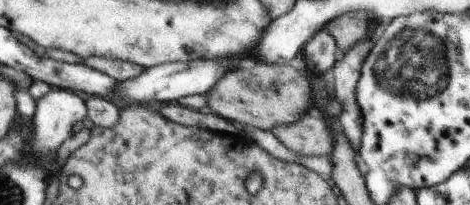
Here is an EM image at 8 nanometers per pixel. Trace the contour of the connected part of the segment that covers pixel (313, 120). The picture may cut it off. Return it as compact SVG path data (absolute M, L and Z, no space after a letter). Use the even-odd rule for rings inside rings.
M302 115L289 125L278 125L270 132L294 154L301 157L328 156L333 147L333 136L319 115Z

